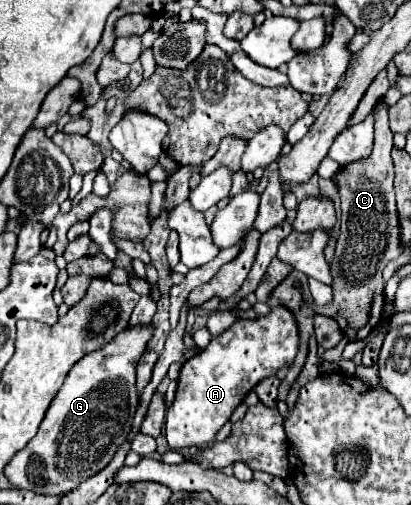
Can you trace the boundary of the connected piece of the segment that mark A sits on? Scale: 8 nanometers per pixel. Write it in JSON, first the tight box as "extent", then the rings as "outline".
{"extent":[165,303,299,449],"outline":[[[283,303],[271,307],[271,311],[265,317],[257,319],[237,319],[227,331],[213,337],[211,343],[187,359],[181,369],[175,401],[167,407],[165,415],[165,437],[169,439],[171,449],[185,449],[195,445],[209,445],[213,443],[217,431],[229,421],[235,407],[245,399],[245,395],[265,377],[277,375],[281,367],[289,367],[299,351],[299,325],[291,309],[287,309]]]}

